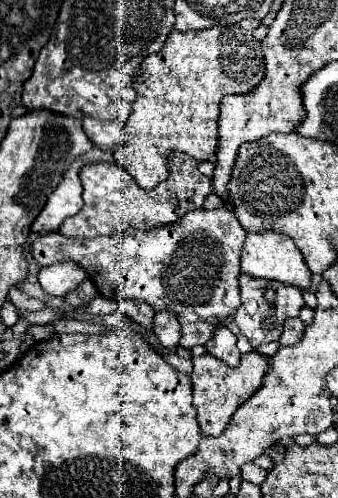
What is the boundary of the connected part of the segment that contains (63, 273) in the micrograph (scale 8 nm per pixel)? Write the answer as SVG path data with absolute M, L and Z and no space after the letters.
M56 262L54 266L46 266L38 274L38 282L44 292L62 298L66 292L78 288L86 280L86 270L76 262Z

